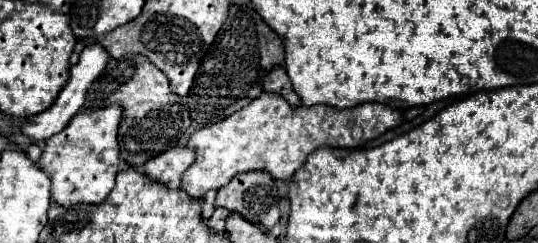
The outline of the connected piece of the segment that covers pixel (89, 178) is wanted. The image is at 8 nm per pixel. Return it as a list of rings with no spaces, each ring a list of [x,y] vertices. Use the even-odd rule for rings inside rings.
[[[108,106],[104,110],[82,110],[62,132],[46,140],[46,148],[38,164],[52,178],[52,200],[62,206],[72,206],[78,202],[100,204],[106,200],[120,170],[118,128],[120,106]]]

